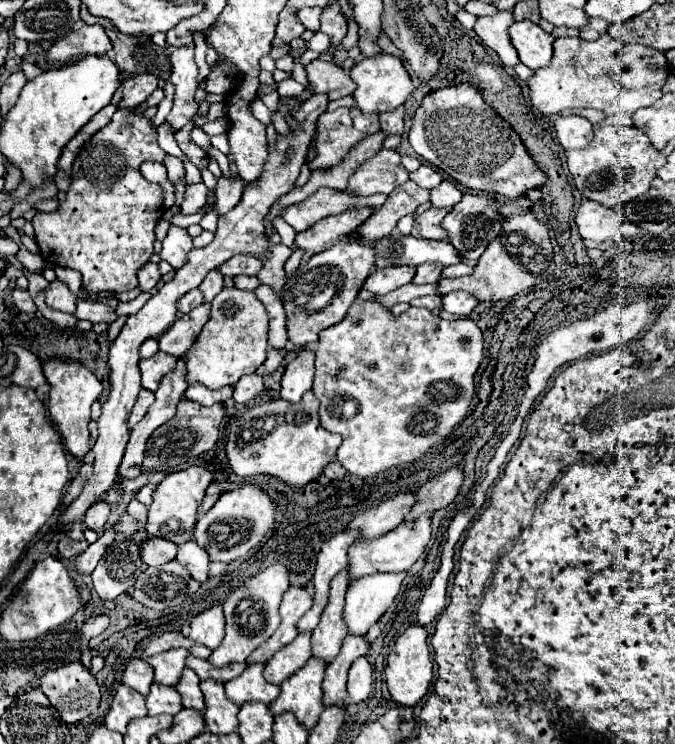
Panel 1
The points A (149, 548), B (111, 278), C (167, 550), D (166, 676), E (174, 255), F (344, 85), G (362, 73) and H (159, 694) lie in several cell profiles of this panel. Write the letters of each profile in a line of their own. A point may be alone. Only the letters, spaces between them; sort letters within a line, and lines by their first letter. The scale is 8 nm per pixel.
A C
B
D
E
F
G
H

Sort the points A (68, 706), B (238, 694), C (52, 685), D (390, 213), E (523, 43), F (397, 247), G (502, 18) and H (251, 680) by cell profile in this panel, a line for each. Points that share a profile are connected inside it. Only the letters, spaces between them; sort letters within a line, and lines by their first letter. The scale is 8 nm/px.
A C
B H
D
E
F
G

